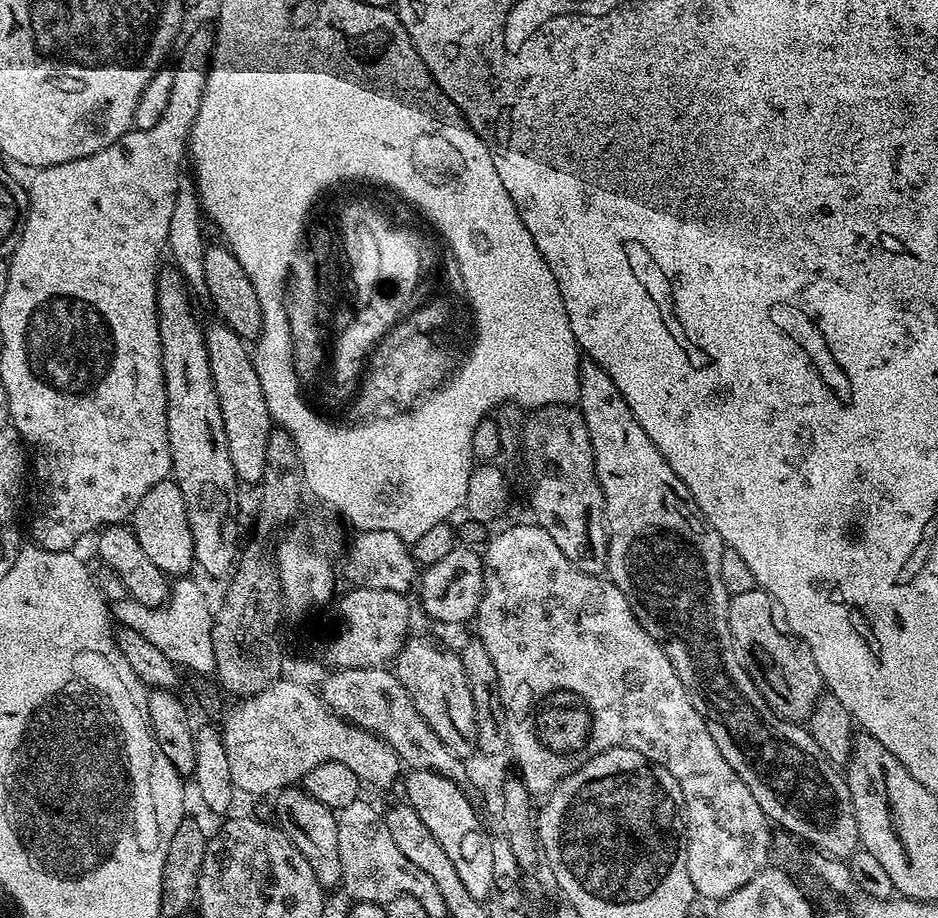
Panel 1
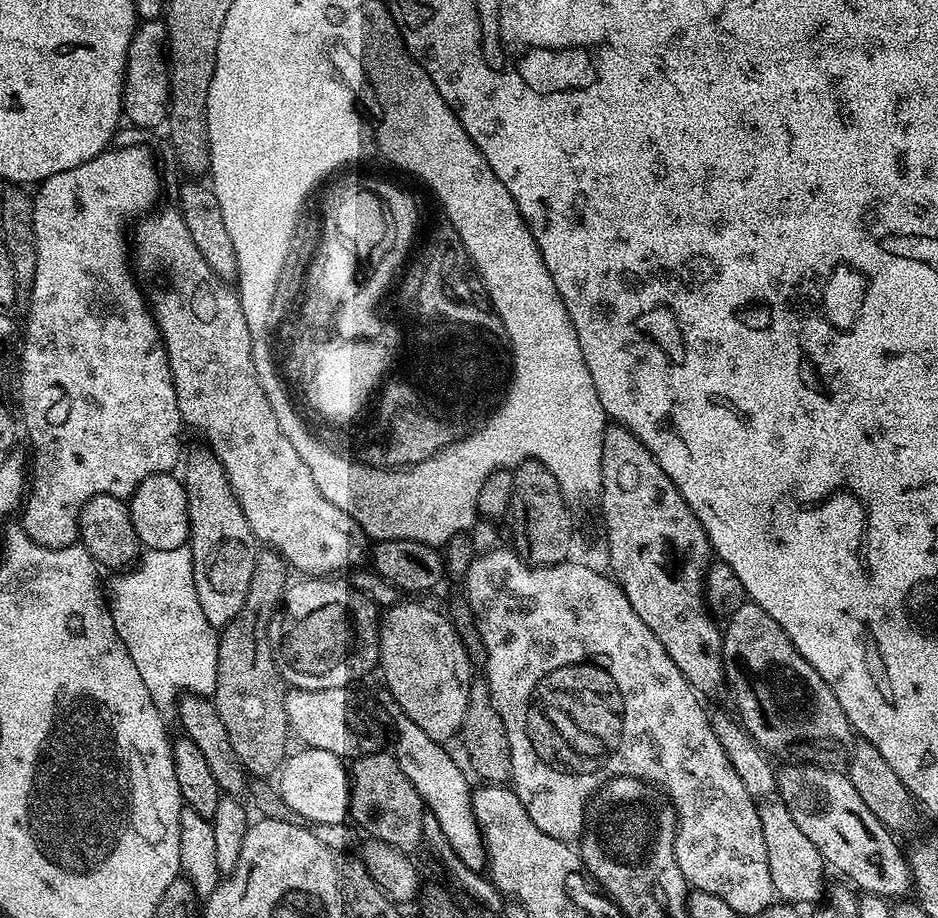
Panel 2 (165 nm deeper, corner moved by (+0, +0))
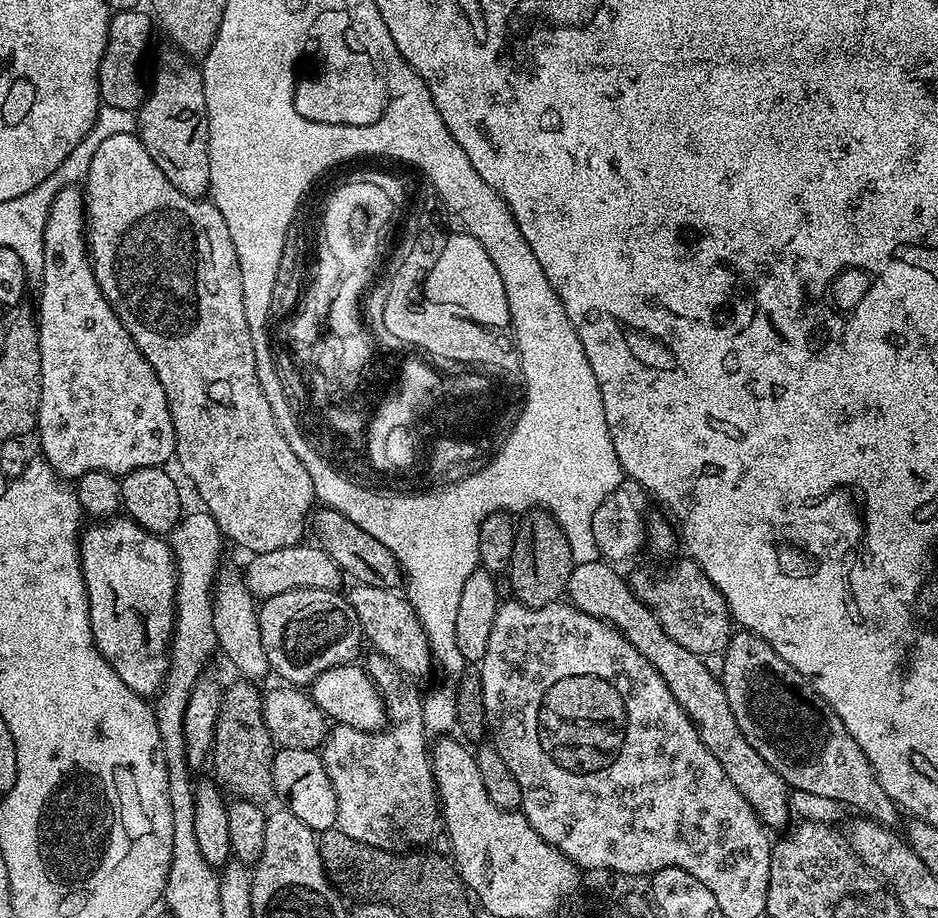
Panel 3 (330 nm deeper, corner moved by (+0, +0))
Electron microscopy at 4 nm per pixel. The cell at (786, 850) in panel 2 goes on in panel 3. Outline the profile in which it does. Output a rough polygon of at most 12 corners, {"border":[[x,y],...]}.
{"border":[[603,559],[567,599],[662,674],[706,750],[765,829],[790,824],[789,786],[738,730],[719,675],[678,646]]}

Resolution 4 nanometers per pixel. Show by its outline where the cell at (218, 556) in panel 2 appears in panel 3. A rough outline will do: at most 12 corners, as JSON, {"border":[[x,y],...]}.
{"border":[[241,569],[212,585],[216,647],[249,682],[269,675]]}

